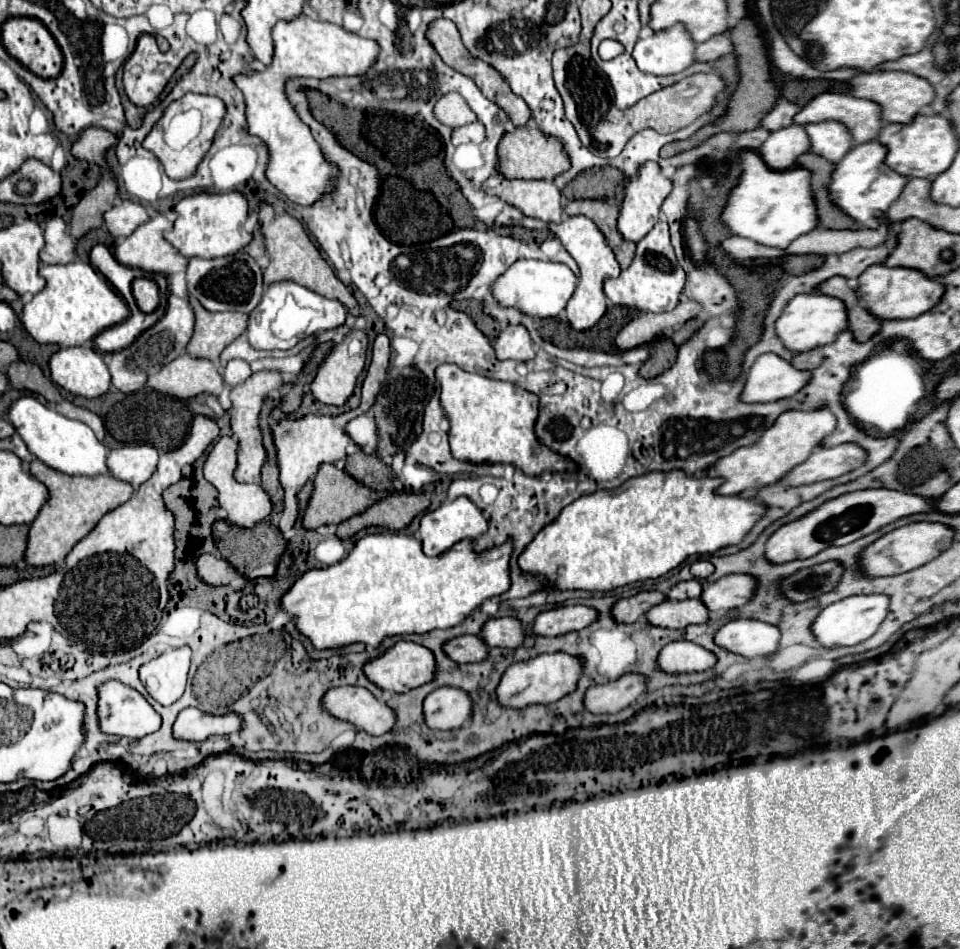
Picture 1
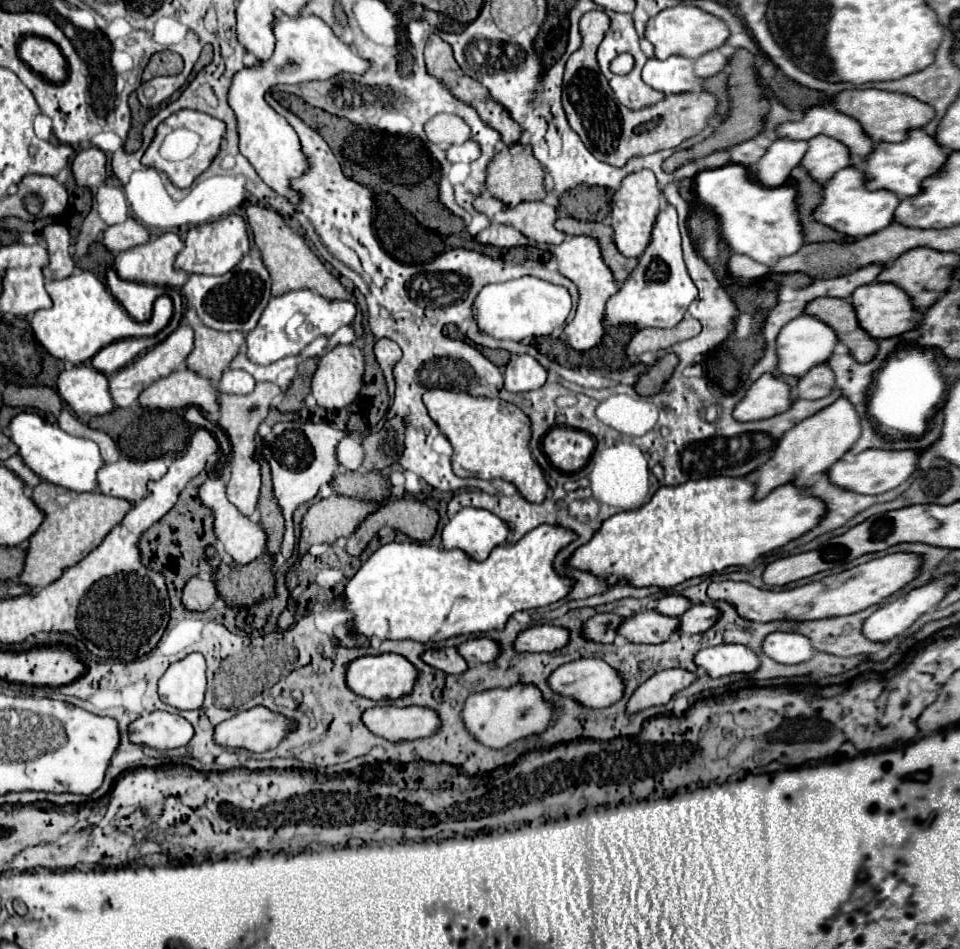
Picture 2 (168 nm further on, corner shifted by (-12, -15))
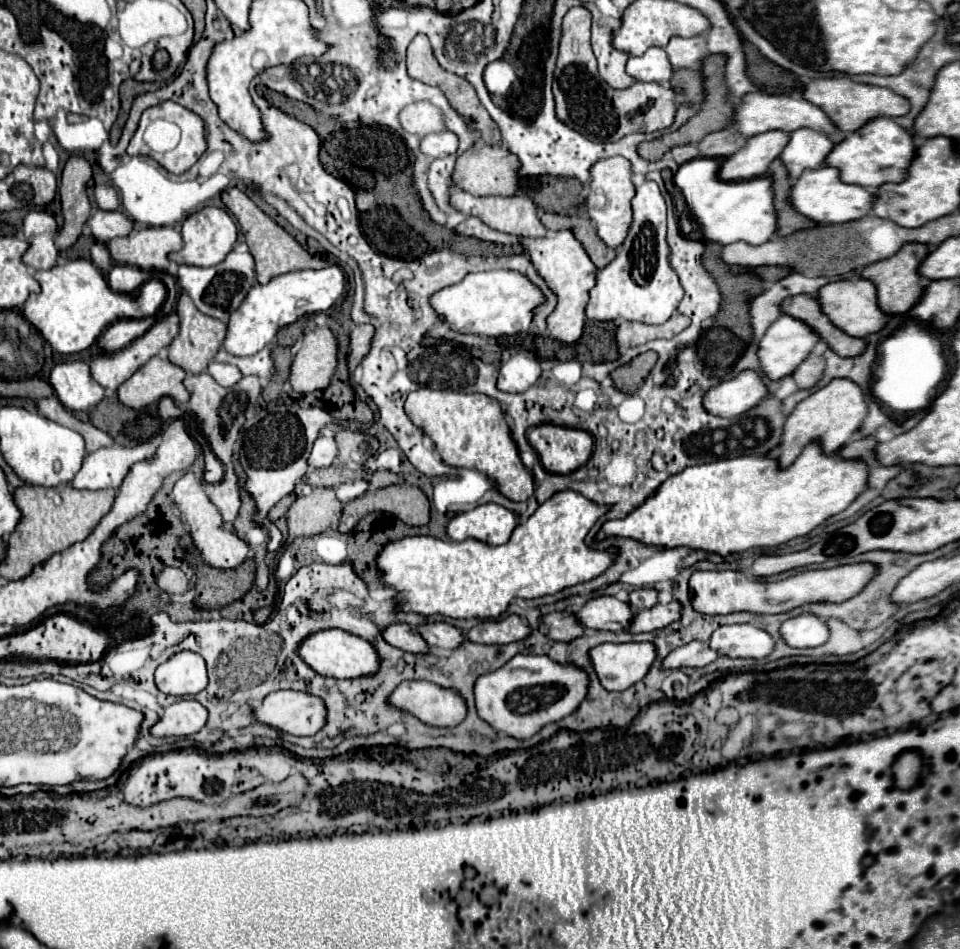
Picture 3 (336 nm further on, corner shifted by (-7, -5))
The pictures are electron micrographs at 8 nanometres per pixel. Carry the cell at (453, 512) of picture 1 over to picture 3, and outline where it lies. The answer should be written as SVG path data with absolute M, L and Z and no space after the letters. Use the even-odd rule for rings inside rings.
M484 504L470 512L454 516L448 524L448 536L456 542L476 538L486 544L506 544L518 526L518 518L512 510L498 504Z

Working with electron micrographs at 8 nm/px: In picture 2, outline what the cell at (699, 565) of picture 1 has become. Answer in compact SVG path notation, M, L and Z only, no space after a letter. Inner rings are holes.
M895 552L883 558L875 558L871 562L859 564L851 570L831 574L821 578L819 582L811 582L793 590L785 592L769 592L759 590L747 582L711 582L707 588L707 596L711 600L725 600L731 602L737 612L755 622L771 622L771 620L817 620L817 618L831 618L831 616L845 616L869 606L881 604L893 592L905 588L911 580L919 576L919 568L923 564L923 556L915 552Z

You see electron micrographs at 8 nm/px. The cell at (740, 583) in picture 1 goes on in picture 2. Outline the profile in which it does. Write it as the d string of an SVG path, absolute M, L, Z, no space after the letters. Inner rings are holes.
M695 604L681 616L679 634L703 634L717 624L721 614L723 612L713 604Z

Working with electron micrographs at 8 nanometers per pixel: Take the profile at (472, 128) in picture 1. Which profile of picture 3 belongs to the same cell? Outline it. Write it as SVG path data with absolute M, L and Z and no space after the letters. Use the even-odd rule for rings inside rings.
M448 130L440 134L428 134L420 140L420 150L430 158L442 158L442 156L454 154L456 148L458 148L458 138Z

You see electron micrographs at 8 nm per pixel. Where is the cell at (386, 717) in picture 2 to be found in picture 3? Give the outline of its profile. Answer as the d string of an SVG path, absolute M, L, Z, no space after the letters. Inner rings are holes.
M428 680L402 682L390 696L390 704L412 712L430 726L456 726L468 712L466 700L460 692Z

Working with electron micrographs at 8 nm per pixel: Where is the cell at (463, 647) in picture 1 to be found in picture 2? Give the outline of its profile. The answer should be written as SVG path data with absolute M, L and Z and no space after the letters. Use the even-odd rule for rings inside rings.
M435 648L435 650L427 650L423 654L423 660L427 660L427 664L447 672L447 674L463 674L469 670L467 660L457 652L457 648Z

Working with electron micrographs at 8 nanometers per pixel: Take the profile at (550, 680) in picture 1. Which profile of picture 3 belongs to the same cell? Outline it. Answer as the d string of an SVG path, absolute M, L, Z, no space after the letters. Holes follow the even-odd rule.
M654 642L600 644L590 650L598 678L606 690L626 690L642 680L656 660Z

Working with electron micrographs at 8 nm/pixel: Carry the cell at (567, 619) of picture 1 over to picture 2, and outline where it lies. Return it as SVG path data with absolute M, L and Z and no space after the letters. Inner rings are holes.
M531 626L515 640L519 652L555 652L569 644L569 630L561 626Z

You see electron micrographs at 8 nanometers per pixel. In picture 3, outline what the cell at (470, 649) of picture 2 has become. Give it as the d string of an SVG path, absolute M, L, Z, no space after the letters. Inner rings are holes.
M446 622L420 624L416 630L428 642L428 646L438 646L438 648L446 648L446 650L454 650L454 646L460 646L464 640L460 630Z

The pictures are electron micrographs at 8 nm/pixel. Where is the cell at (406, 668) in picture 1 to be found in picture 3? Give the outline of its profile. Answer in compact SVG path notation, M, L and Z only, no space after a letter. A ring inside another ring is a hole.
M328 628L320 630L314 634L308 634L298 648L298 656L320 676L332 676L332 678L360 678L366 674L374 674L378 670L378 654L374 654L374 646L370 642L338 630L338 628Z

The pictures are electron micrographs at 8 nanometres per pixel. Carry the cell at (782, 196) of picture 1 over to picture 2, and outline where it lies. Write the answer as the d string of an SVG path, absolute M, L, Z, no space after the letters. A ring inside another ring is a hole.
M727 164L699 172L695 176L695 192L717 216L723 238L737 254L747 254L761 264L775 266L781 258L795 254L805 244L795 186L767 188L753 180L743 164Z

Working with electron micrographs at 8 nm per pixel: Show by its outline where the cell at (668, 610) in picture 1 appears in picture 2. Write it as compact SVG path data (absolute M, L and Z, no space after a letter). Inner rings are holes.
M639 612L625 618L619 634L637 644L661 644L679 632L679 618L663 616L659 612Z

